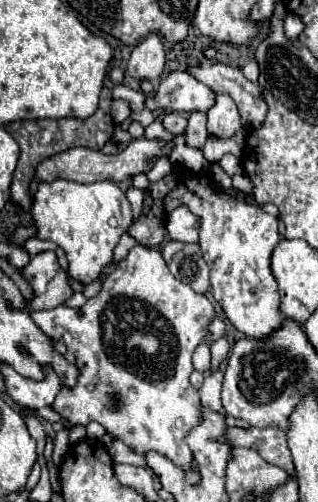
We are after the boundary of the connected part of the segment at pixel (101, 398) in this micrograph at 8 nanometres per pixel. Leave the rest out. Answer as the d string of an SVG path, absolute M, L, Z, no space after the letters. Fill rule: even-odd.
M135 246L129 256L117 264L117 268L105 278L103 288L97 296L89 298L83 308L69 308L65 304L51 310L33 310L33 322L53 340L67 346L65 358L81 368L81 376L75 388L61 388L53 402L53 410L59 412L73 426L87 426L89 422L99 422L109 434L125 442L133 452L143 454L155 450L187 474L187 482L195 484L199 474L191 464L191 450L183 444L183 436L201 422L199 418L199 392L189 384L193 372L191 354L205 342L209 320L213 318L213 304L203 296L193 292L187 284L179 282L167 268L161 252L157 248ZM113 396L119 396L119 408L111 410Z

